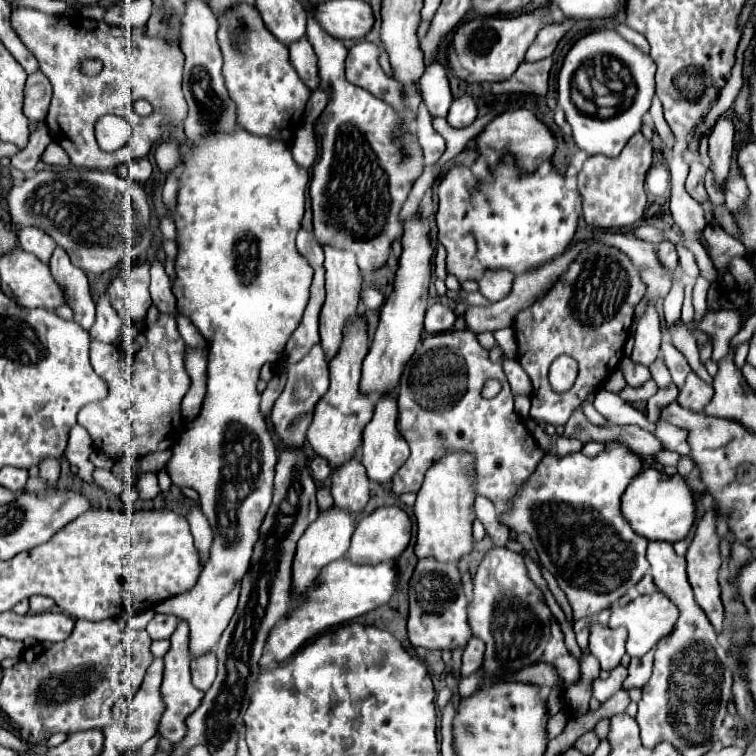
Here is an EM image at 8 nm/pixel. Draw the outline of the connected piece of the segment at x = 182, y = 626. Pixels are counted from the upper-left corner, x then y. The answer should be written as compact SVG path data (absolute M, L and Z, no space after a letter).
M184 620L178 622L178 628L174 632L174 636L170 638L172 646L168 650L168 654L164 656L164 680L160 686L160 694L162 694L162 702L164 702L164 714L158 722L158 734L170 742L182 742L186 736L186 718L200 706L204 692L194 688L190 682L190 648L186 648L188 644L188 624Z

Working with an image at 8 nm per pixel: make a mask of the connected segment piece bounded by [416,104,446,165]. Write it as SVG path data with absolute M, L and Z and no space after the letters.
M424 104L420 106L416 118L416 138L424 152L425 165L433 165L446 150L446 140L432 128L432 118Z

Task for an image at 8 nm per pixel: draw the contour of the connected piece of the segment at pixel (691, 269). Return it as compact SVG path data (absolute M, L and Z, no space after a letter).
M678 244L678 256L680 256L680 268L682 268L682 272L686 276L690 276L690 278L696 278L698 276L698 266L696 266L694 254Z

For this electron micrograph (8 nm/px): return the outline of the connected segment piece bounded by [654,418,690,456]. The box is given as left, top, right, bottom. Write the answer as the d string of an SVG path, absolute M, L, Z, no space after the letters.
M658 418L658 422L656 422L654 436L658 436L658 440L662 442L662 446L666 450L674 450L674 452L684 454L684 456L690 452L688 444L686 444L686 432L684 430L678 430L676 426L670 426L662 418Z

